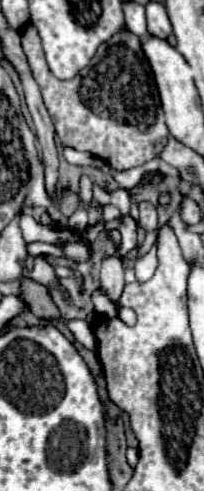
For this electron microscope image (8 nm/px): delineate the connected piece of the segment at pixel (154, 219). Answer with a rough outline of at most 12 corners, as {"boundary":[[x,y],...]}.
{"boundary":[[140,202],[138,226],[156,230],[158,212],[154,204]]}

